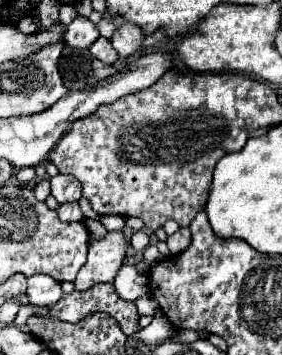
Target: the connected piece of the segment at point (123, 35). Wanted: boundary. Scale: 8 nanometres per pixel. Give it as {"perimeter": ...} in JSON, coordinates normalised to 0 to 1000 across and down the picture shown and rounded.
{"perimeter":[[[443,59],[443,65],[415,70],[415,82],[387,115],[429,161],[465,161],[500,132],[507,110],[514,110],[514,99],[500,93],[500,82],[486,70]]]}

